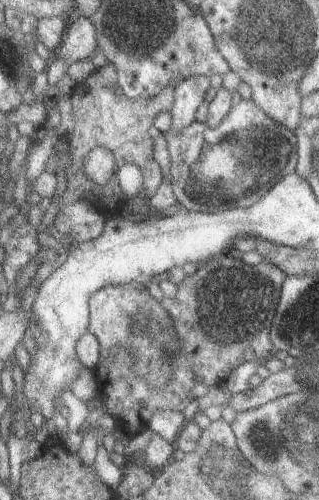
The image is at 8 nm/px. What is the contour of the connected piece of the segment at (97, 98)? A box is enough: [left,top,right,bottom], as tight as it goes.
[44,64,173,208]

